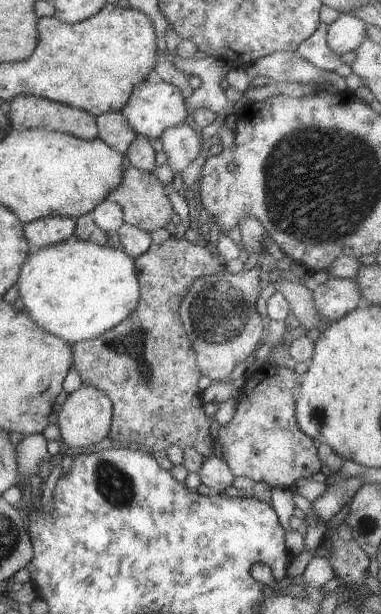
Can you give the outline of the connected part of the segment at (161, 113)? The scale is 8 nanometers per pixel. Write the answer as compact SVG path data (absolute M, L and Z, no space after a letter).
M155 78L139 83L133 89L131 100L121 109L121 113L127 117L127 121L135 132L150 138L160 138L167 127L184 123L187 119L187 112L187 101L183 97L183 91L171 83L165 83Z

